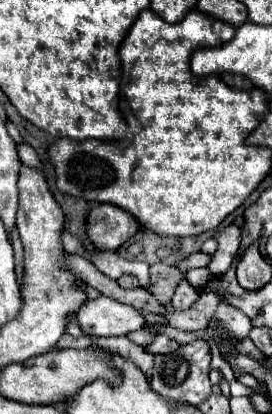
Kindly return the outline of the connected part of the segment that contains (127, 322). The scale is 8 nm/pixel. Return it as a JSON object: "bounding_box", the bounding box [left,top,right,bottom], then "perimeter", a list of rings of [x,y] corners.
{"bounding_box":[77,297,145,337],"perimeter":[[[109,297],[85,303],[77,313],[77,321],[87,335],[95,337],[121,337],[139,331],[145,325],[145,319],[137,309]]]}

